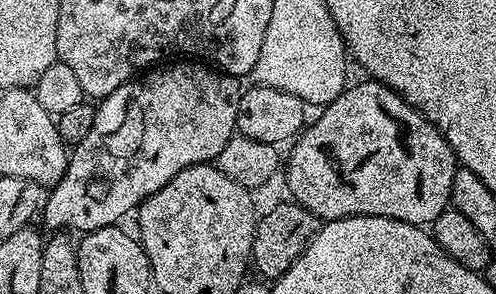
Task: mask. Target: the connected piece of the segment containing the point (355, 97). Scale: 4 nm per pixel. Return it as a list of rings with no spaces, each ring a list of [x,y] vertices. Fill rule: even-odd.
[[[363,80],[367,81],[344,88],[342,95],[326,105],[320,112],[323,114],[299,134],[291,158],[285,161],[287,189],[295,196],[294,204],[305,207],[323,223],[342,217],[384,217],[420,227],[430,226],[451,205],[457,168],[455,152],[439,128],[401,94],[377,80]]]

